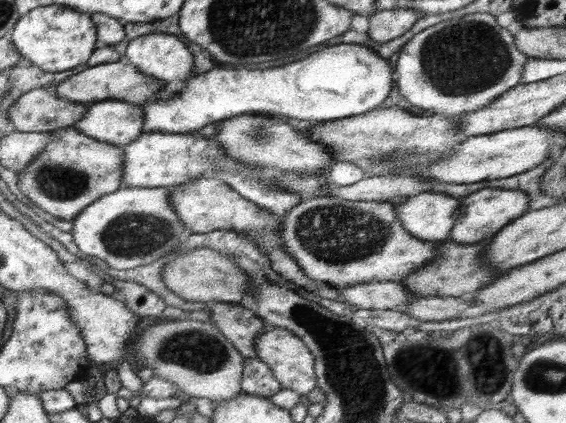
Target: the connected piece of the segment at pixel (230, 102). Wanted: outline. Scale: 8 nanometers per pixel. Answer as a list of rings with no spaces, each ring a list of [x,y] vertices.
[[[339,44],[335,47],[323,47],[323,51],[309,55],[307,59],[263,71],[247,69],[223,69],[215,67],[205,73],[193,76],[187,83],[178,86],[173,97],[165,101],[147,101],[143,108],[143,132],[186,133],[194,132],[205,125],[221,121],[237,114],[266,114],[287,116],[293,119],[311,122],[328,122],[341,118],[359,116],[383,104],[389,92],[395,88],[392,77],[393,68],[387,57],[373,52],[373,49],[359,44]]]

